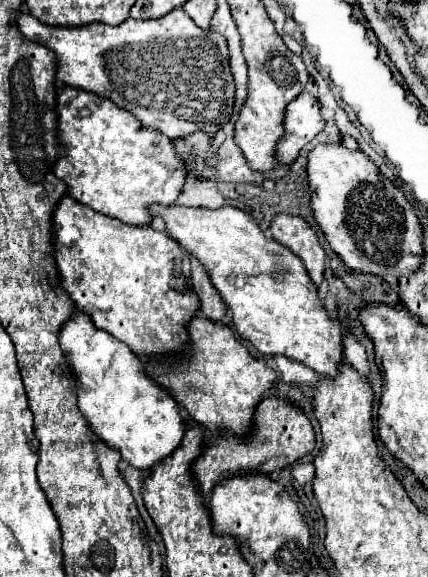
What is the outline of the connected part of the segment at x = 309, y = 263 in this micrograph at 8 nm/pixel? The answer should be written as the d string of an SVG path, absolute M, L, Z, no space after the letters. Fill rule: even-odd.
M280 214L272 220L270 232L276 242L290 248L304 262L312 282L320 286L324 280L324 258L326 256L318 242L316 232L308 226L308 222L298 216Z

